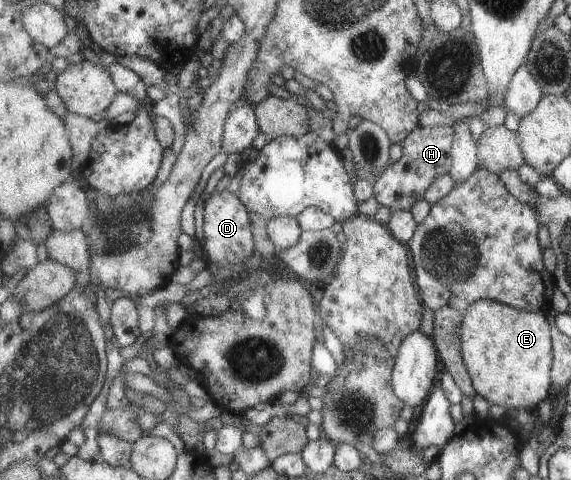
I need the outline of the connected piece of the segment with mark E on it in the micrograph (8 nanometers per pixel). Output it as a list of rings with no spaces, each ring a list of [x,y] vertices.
[[[480,300],[463,311],[462,357],[477,393],[491,405],[534,411],[553,389],[553,328],[546,313],[522,311],[492,300]]]

